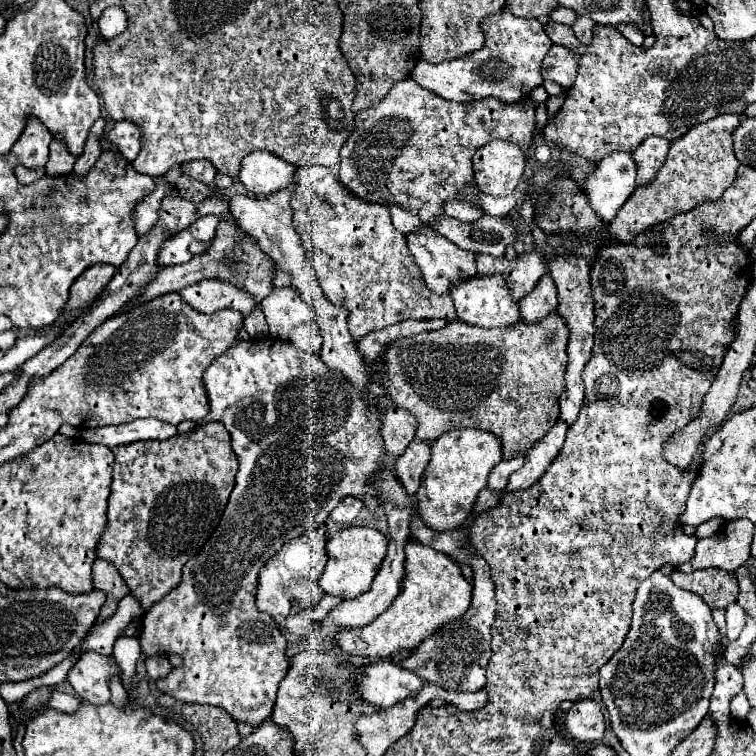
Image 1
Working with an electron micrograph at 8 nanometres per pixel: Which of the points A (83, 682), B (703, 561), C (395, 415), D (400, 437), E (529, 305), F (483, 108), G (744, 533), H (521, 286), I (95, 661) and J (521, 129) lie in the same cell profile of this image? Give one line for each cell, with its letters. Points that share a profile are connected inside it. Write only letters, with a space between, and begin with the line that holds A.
A I
B G
C D
E
F J
H

